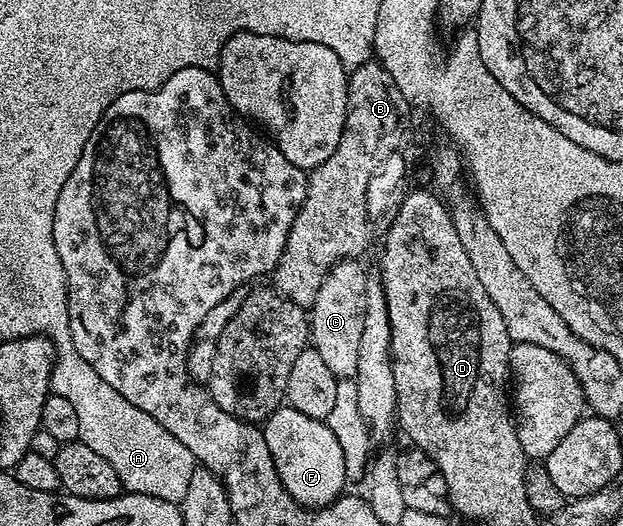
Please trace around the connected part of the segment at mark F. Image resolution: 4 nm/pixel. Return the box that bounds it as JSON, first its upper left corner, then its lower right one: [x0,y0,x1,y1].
[262,406,348,508]

